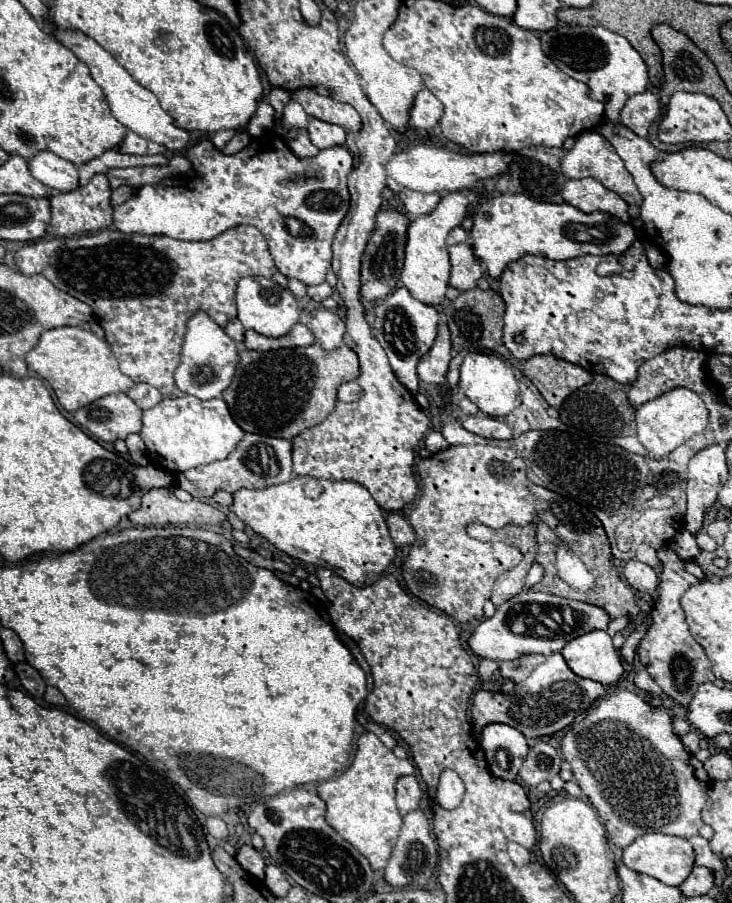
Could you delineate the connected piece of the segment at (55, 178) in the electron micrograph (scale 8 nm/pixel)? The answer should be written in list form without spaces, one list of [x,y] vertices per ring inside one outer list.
[[[52,152],[36,154],[28,164],[32,176],[48,188],[58,192],[72,192],[78,188],[78,168]]]

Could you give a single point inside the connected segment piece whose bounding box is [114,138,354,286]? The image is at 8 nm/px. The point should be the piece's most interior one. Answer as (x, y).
(298, 203)

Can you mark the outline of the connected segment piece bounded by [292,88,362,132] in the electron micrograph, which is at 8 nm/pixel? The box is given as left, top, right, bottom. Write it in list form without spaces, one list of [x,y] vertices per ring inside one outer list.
[[[310,88],[292,92],[292,98],[296,102],[300,102],[300,106],[312,118],[318,118],[318,120],[324,120],[324,122],[330,122],[330,124],[344,126],[346,130],[352,130],[352,132],[358,132],[360,126],[362,126],[358,112],[350,104],[338,102],[338,100],[334,100],[330,96],[320,96],[318,92],[314,92]]]

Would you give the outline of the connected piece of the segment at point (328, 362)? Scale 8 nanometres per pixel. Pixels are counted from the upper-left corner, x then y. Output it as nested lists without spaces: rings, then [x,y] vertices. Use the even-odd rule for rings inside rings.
[[[318,344],[270,352],[242,350],[232,384],[222,392],[222,398],[244,432],[292,440],[302,430],[326,420],[336,406],[338,386],[356,380],[358,372],[358,358],[346,344],[330,352]]]

